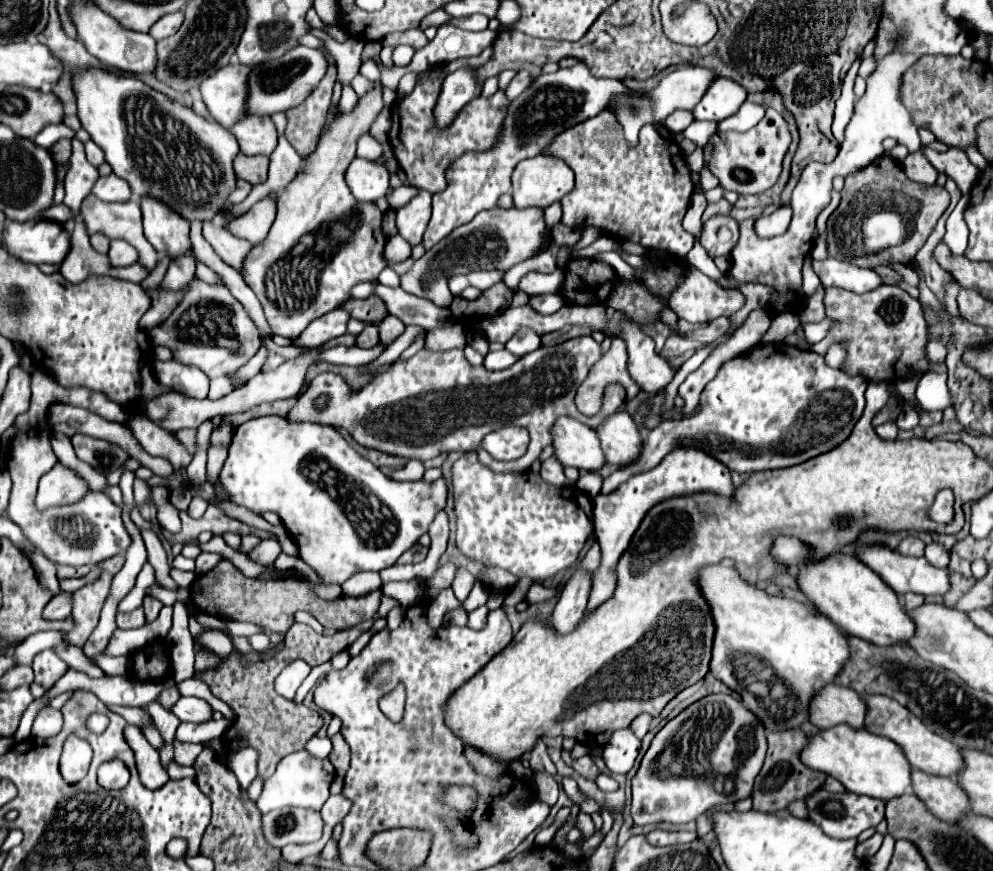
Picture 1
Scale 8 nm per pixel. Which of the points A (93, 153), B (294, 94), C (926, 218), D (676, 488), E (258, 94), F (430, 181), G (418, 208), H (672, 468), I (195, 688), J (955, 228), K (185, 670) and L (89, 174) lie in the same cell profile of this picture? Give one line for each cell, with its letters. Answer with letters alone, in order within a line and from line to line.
A
B E
C
D H
F
G
I
J
K
L

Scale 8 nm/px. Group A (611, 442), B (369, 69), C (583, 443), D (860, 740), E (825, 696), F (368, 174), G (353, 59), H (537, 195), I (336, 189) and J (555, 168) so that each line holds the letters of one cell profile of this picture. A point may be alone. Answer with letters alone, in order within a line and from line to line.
A
B
C
D
E
F
G
H J
I

